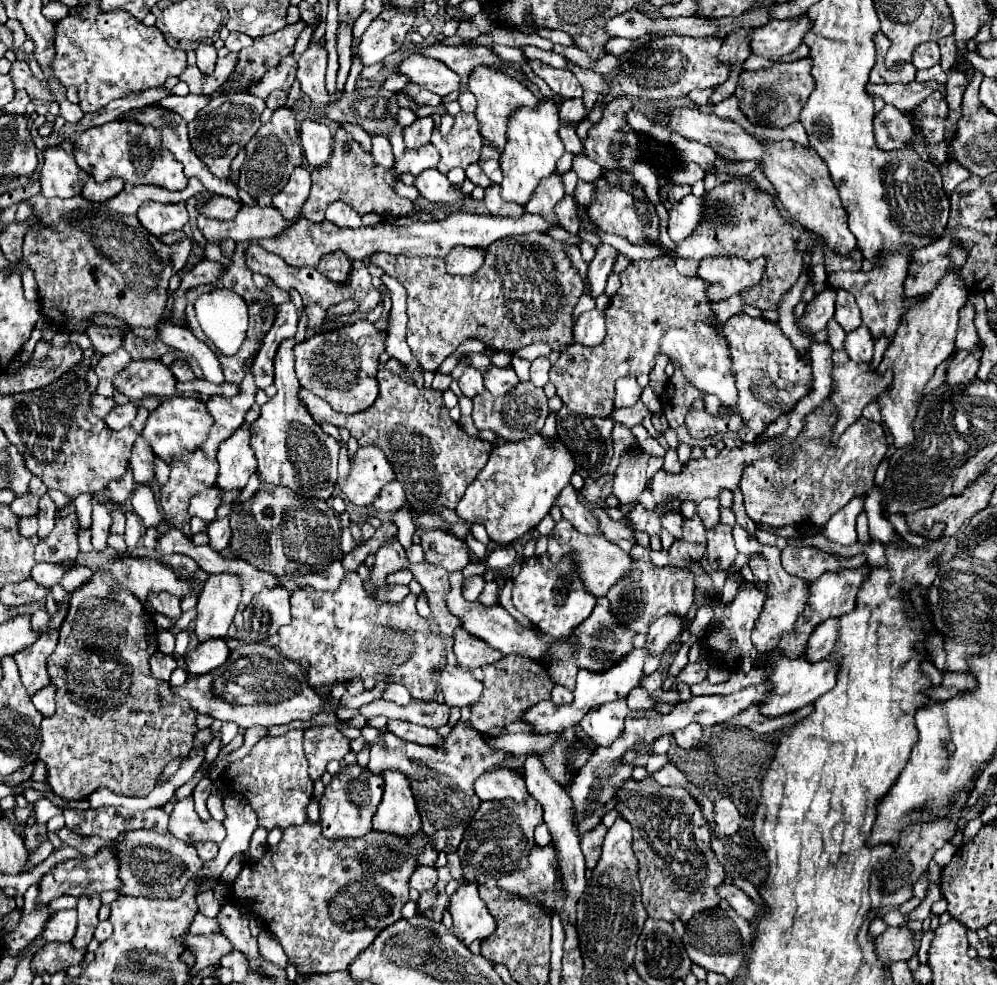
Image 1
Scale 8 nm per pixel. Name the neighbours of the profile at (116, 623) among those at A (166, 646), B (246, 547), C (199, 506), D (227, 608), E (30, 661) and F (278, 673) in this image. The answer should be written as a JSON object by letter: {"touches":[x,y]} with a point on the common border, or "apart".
{"A":{"touches":[157,640]},"B":"apart","C":"apart","D":"apart","E":{"touches":[51,655]},"F":{"touches":[183,699]}}

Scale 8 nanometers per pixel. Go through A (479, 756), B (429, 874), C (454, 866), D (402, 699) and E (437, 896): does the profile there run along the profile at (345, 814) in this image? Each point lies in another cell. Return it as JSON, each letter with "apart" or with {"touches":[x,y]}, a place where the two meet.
{"A":{"touches":[372,772]},"B":"apart","C":"apart","D":"apart","E":"apart"}

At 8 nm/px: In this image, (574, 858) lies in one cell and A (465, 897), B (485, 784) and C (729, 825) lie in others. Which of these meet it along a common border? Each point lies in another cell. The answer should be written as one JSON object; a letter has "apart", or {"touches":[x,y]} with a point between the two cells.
{"A":"apart","B":{"touches":[525,786]},"C":"apart"}

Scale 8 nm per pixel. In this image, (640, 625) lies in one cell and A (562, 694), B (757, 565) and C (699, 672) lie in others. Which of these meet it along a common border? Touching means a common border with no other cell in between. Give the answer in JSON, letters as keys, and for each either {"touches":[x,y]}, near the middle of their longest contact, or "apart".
{"A":"apart","B":"apart","C":"apart"}

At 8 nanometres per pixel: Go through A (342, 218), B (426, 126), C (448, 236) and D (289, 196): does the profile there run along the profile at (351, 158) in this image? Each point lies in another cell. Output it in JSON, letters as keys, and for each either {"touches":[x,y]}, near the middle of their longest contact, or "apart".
{"A":{"touches":[344,203]},"B":"apart","C":{"touches":[310,220]},"D":{"touches":[308,194]}}

